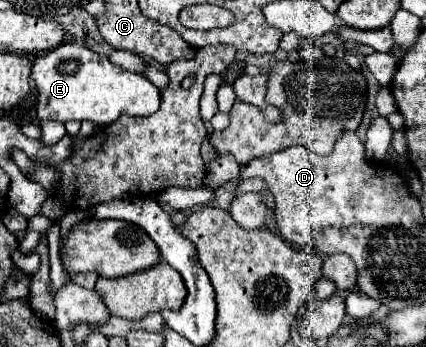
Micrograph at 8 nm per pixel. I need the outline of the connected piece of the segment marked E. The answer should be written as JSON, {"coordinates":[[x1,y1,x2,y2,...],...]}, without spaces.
{"coordinates":[[65,43,35,59,31,79,39,91,37,117,43,121,93,121,103,127,121,115,149,117,159,109,161,91,139,73,121,69,109,57,91,51,85,45]]}

